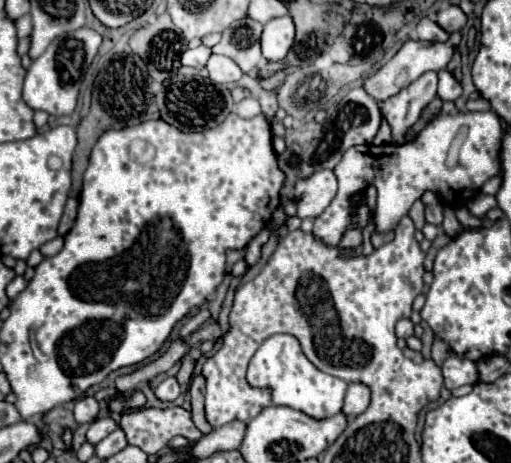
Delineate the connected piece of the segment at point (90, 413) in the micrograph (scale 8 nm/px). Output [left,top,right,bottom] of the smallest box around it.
[74,396,98,424]

